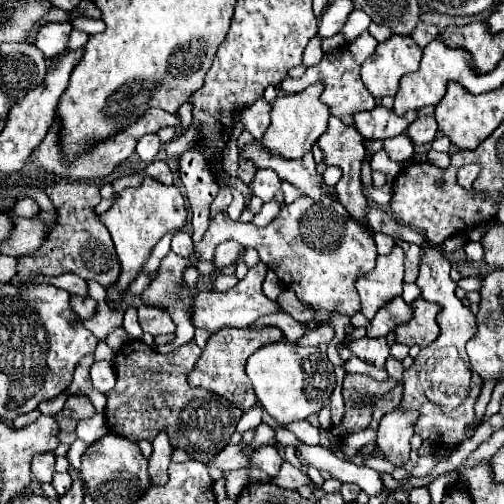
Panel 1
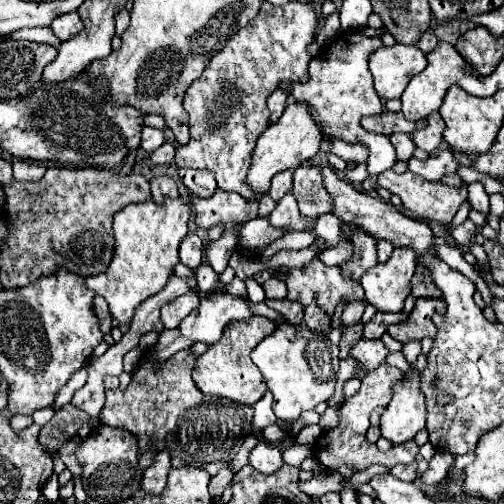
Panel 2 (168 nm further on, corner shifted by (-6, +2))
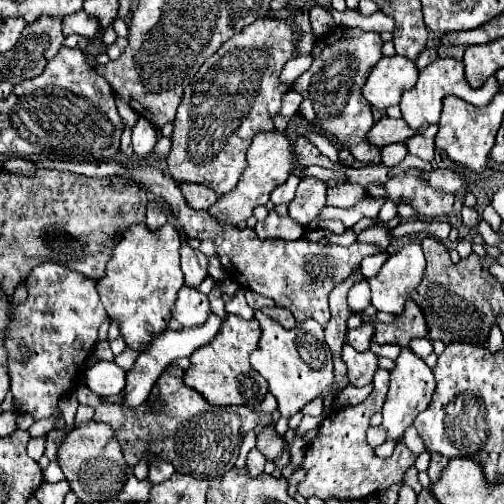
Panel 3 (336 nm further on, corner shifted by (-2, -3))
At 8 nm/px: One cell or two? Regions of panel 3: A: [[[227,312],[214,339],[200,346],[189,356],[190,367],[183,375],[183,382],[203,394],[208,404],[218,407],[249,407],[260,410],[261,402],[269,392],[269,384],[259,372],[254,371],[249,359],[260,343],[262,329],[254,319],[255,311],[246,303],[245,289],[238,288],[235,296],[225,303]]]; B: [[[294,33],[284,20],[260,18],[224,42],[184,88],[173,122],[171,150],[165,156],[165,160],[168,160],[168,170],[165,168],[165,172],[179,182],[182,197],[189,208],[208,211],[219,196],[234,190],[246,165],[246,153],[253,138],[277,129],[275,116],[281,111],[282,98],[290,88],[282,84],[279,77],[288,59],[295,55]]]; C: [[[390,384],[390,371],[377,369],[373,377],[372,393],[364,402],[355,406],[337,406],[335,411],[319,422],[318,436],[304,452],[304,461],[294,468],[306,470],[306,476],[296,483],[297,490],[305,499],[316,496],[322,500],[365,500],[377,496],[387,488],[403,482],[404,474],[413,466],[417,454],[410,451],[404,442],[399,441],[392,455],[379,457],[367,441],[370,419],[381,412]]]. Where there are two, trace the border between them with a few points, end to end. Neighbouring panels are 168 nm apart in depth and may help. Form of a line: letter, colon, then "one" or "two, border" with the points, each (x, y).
A: two, border (227, 314), (233, 313), (245, 319), (253, 318)
B: two, border (180, 185), (188, 181), (206, 185), (218, 196)
C: one

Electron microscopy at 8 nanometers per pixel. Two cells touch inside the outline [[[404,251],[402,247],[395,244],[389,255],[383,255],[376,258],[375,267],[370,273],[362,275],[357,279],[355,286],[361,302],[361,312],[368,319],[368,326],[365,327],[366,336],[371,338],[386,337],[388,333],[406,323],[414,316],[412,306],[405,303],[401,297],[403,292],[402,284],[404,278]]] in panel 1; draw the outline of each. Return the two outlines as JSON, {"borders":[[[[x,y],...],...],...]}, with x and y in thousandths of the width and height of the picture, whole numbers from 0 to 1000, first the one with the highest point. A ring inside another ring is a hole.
{"borders":[[[[784,484],[772,506],[746,512],[734,542],[708,554],[704,567],[716,599],[716,619],[738,637],[750,615],[776,593],[796,587],[802,552],[802,498]]],[[[796,587],[776,593],[770,603],[760,605],[750,623],[744,625],[738,637],[732,637],[730,647],[724,649],[726,667],[736,671],[766,669],[770,661],[806,641],[821,627],[817,607],[804,601]]]]}

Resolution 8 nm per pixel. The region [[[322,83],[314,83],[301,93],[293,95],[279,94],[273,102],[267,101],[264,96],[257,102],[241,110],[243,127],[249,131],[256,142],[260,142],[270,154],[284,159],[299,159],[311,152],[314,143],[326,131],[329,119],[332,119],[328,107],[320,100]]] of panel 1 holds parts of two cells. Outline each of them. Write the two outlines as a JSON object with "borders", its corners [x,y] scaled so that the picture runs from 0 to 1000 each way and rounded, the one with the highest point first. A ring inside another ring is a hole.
{"borders":[[[[623,165],[597,185],[581,188],[554,187],[538,202],[538,242],[524,264],[516,284],[536,306],[552,308],[563,315],[593,315],[617,302],[623,284],[647,260],[653,236],[659,236],[651,212],[635,198],[639,165]]],[[[522,190],[518,196],[510,196],[510,202],[496,206],[496,212],[478,218],[482,252],[508,274],[508,282],[516,282],[532,258],[538,242],[538,216],[538,202]]]]}

